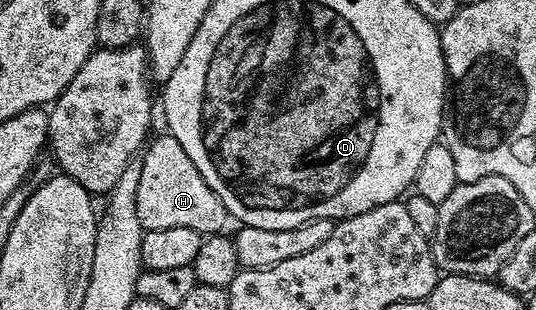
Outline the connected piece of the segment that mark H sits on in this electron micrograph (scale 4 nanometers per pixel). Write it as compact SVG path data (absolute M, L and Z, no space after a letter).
M161 133L154 139L147 144L142 177L138 180L137 213L143 230L181 227L194 229L202 237L223 232L224 222L230 219L228 211L214 189L206 185L202 173L194 169L194 161L186 157L186 149L182 149L174 136L167 133Z

